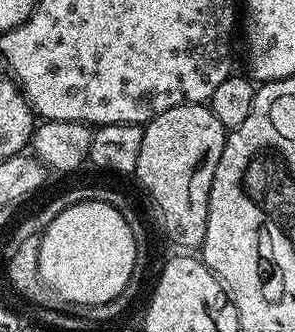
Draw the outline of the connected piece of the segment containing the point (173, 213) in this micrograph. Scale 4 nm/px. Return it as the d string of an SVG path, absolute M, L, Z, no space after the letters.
M201 102L173 106L145 123L134 174L158 205L166 234L178 246L201 247L204 228L208 224L212 176L216 176L216 164L220 164L220 152L224 152L227 133L226 126L216 120L209 105Z

